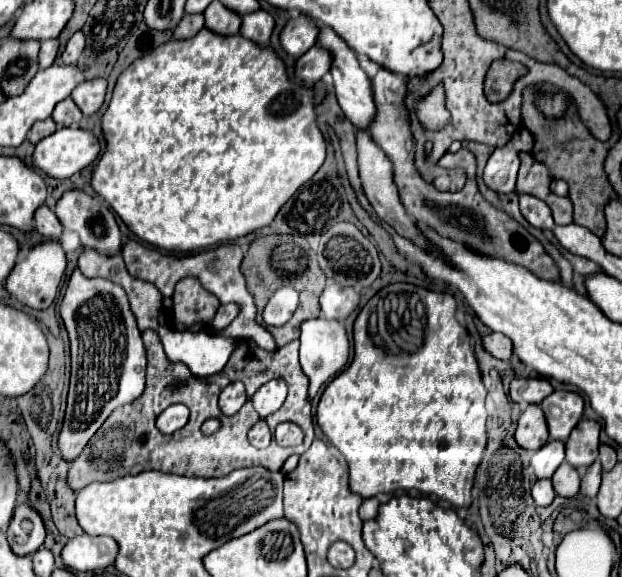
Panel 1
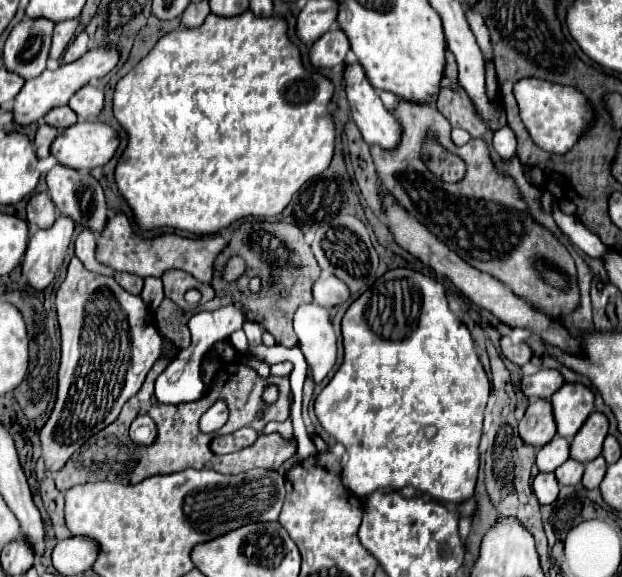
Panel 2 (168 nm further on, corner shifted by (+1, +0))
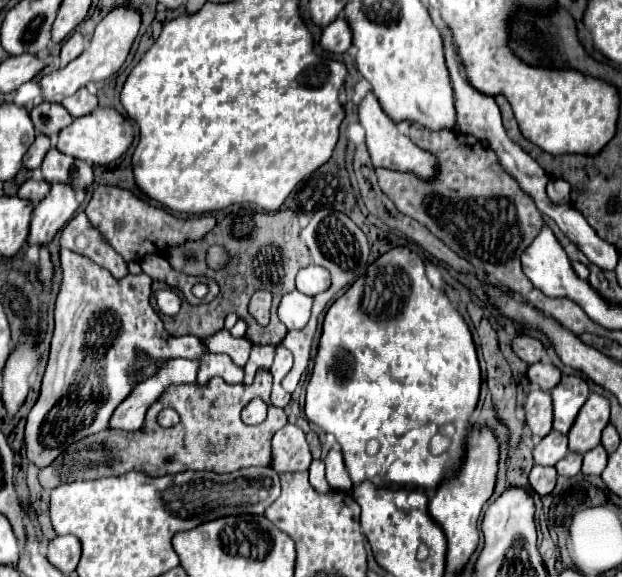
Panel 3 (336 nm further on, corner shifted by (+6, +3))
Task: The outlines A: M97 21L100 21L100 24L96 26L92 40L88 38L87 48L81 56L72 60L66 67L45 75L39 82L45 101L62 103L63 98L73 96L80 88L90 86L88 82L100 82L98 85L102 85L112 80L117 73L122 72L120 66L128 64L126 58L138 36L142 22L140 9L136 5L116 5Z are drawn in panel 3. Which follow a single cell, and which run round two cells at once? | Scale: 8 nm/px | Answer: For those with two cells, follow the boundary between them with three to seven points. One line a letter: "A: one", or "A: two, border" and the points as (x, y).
A: one

